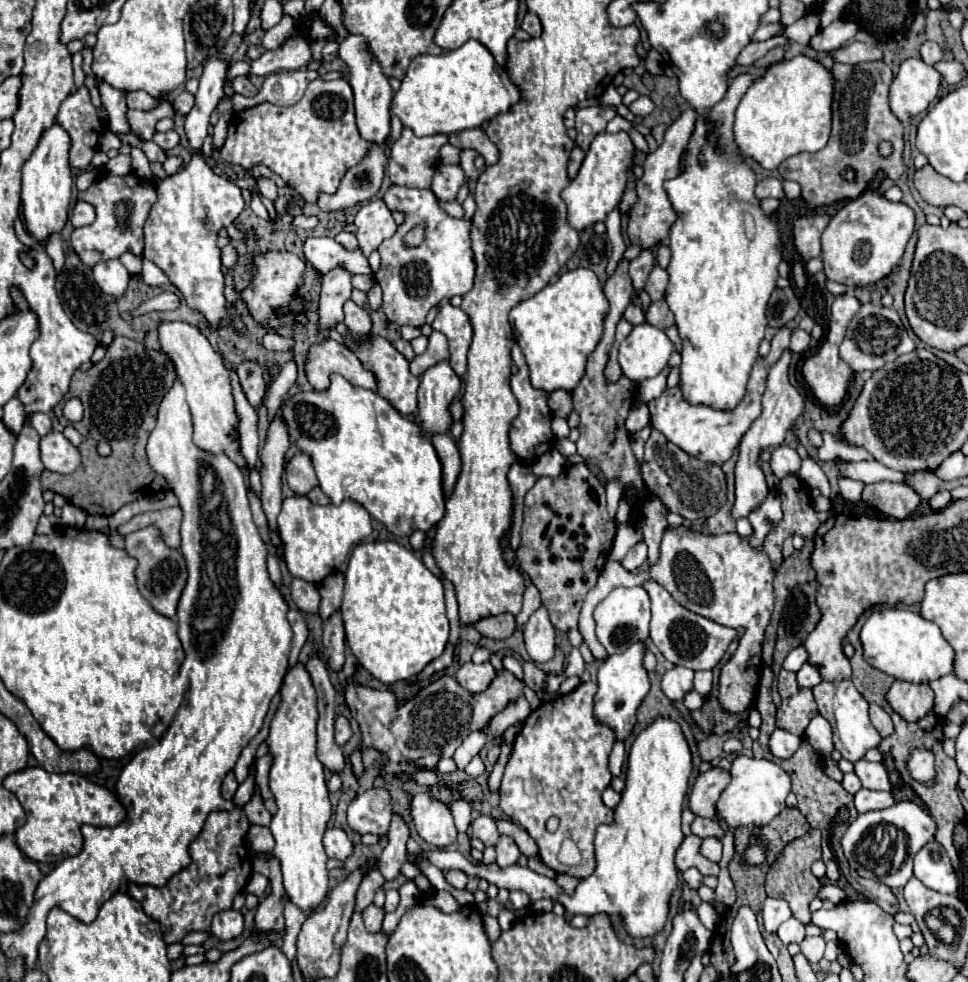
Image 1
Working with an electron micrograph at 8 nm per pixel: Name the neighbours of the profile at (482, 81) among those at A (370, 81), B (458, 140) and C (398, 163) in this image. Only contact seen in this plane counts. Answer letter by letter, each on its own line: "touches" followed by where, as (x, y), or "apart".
A: touches (391, 104)
B: touches (464, 130)
C: touches (425, 135)

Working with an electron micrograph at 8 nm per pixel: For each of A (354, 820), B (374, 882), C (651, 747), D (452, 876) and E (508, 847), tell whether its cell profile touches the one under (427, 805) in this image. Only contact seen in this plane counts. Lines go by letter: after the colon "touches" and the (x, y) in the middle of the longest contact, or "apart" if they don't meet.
A: apart
B: apart
C: touches (440, 848)
D: apart
E: apart

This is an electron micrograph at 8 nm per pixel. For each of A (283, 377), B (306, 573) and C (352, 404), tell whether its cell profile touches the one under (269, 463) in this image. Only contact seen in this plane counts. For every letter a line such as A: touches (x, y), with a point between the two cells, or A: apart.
A: touches (275, 415)
B: touches (278, 514)
C: touches (285, 422)

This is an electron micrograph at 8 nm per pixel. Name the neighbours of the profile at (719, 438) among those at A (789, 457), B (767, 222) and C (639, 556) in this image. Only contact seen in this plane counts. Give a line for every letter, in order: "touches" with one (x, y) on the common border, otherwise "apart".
A: apart
B: touches (719, 408)
C: apart

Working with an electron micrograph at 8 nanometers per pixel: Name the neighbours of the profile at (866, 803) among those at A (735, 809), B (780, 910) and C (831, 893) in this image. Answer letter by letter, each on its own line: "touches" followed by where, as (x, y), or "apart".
A: apart
B: apart
C: apart

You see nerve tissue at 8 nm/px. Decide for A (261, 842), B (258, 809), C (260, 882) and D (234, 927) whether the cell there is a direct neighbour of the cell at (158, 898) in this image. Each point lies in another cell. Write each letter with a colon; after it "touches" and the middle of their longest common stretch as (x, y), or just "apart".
A: touches (246, 841)
B: touches (246, 816)
C: touches (248, 880)
D: touches (214, 914)

